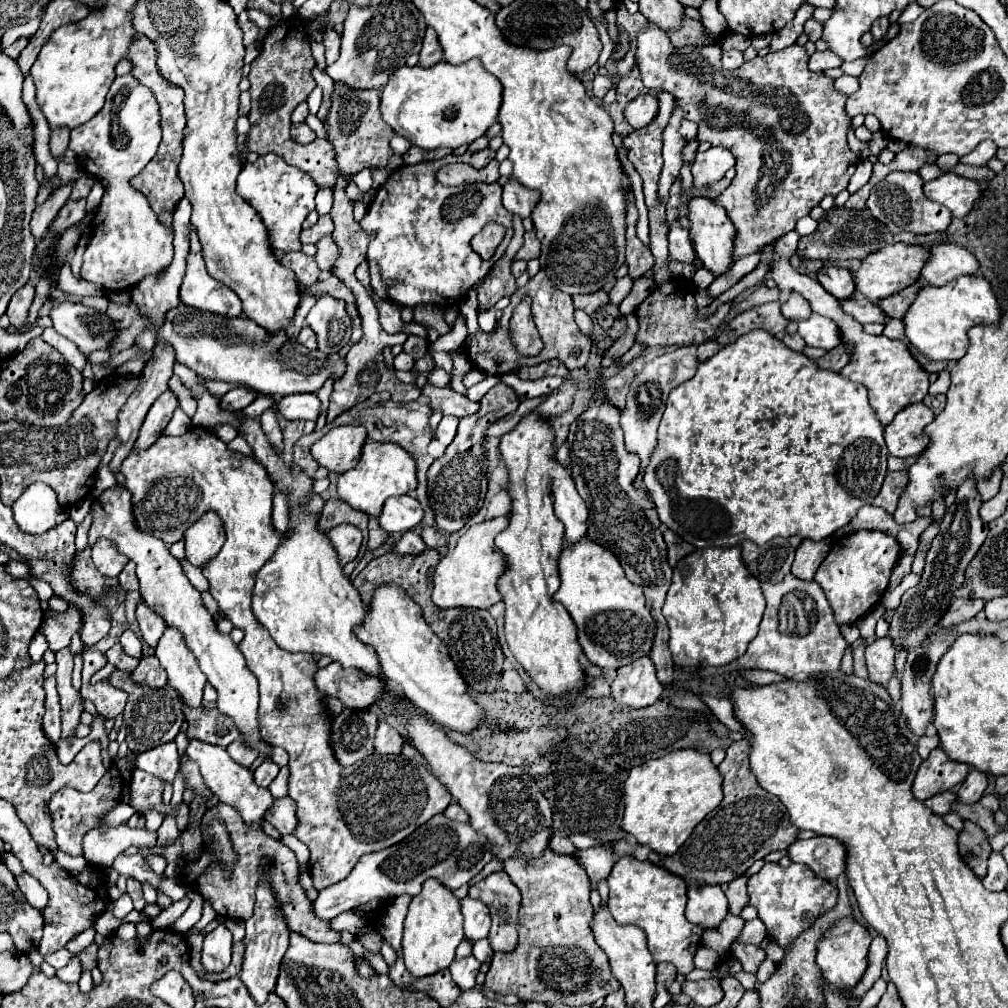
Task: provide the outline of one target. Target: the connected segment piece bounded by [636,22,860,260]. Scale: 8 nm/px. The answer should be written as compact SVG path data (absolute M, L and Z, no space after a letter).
M648 22L648 28L642 30L636 38L636 66L640 70L640 76L642 76L642 82L646 88L650 90L658 90L658 92L670 92L674 98L676 98L676 104L682 108L682 114L686 120L692 120L698 124L698 140L700 142L710 142L712 146L724 146L728 148L734 156L736 156L736 176L732 180L732 184L722 192L720 198L716 198L716 202L720 206L726 208L732 224L736 226L736 236L734 236L734 250L732 250L732 260L736 258L742 258L746 254L752 254L756 250L762 250L770 244L774 244L782 234L794 230L796 222L802 218L802 216L808 216L810 210L814 206L820 204L820 200L824 196L838 196L850 182L852 174L856 172L856 164L860 162L858 156L848 148L848 142L846 142L846 134L848 130L852 128L852 118L846 114L846 94L840 94L838 90L834 90L834 80L828 78L826 74L818 74L818 72L812 72L808 70L808 54L802 46L794 44L794 46L788 46L780 52L768 52L764 58L756 56L754 60L750 62L744 62L740 68L736 70L722 70L722 64L720 64L720 46L702 46L698 50L698 46L684 46L684 48L676 48L672 46L672 42L668 40L666 32L658 26L654 26L652 22Z

